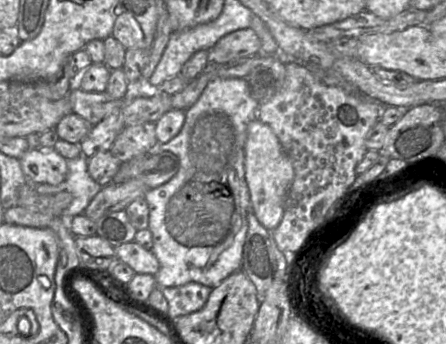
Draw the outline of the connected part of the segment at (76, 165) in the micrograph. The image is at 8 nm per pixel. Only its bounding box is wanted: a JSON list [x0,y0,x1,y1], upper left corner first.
[35,154,102,220]

